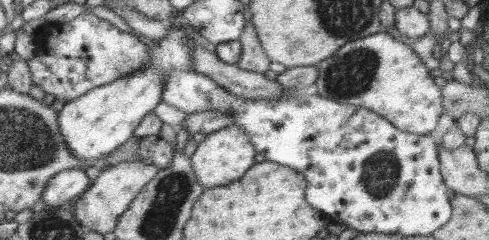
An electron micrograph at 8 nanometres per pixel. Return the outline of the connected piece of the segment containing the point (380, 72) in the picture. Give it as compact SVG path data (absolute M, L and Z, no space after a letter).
M386 31L345 43L316 68L319 75L315 87L319 95L337 103L370 109L401 131L430 134L443 113L441 86L435 84L417 54Z

